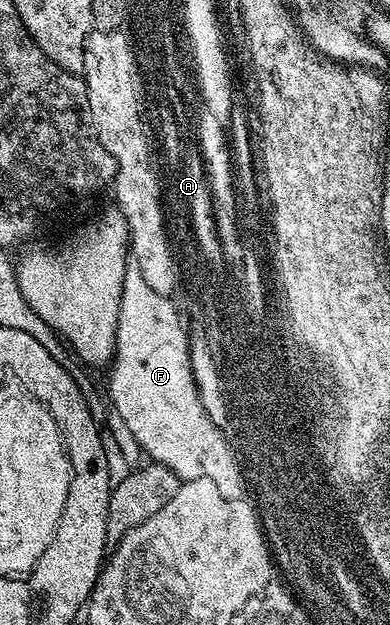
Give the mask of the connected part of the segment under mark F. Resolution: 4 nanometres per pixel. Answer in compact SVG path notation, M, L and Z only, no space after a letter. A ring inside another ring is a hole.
M128 248L115 334L115 357L109 364L111 376L107 379L111 403L119 414L116 415L118 422L129 425L148 460L183 475L211 475L227 491L236 492L237 481L226 480L231 472L231 457L226 453L217 427L205 413L195 374L191 372L194 362L189 341L190 314L147 282L141 266L137 267L135 263L135 254Z

